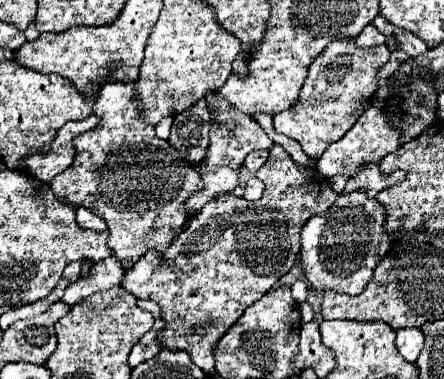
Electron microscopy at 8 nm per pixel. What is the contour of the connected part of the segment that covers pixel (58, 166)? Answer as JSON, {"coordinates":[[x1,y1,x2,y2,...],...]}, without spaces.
{"coordinates":[[90,115,86,117,84,121,70,121,66,123,56,139,52,141,52,149,48,155,44,153,34,153,30,157,26,157,24,165,28,167,28,173,40,181,52,181,56,175,60,175,64,169,68,169,74,161,74,137,94,129,94,127,100,127,100,119,96,115]]}

